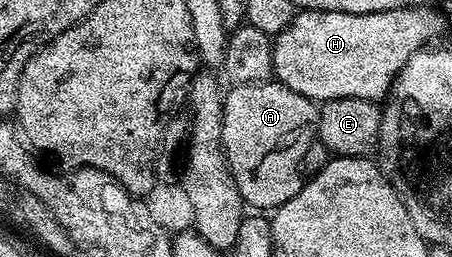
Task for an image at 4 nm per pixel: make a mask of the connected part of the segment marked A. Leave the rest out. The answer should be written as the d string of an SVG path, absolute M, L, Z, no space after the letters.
M271 79L268 81L261 81L260 83L252 83L251 85L236 85L229 90L224 97L223 103L223 151L226 153L227 165L230 168L231 175L234 176L236 187L239 188L240 195L242 196L245 204L252 207L255 205L255 210L258 211L273 211L282 205L288 199L295 197L300 190L302 190L304 184L304 170L302 168L302 156L304 151L308 151L308 143L312 143L316 140L316 134L318 131L318 110L319 106L310 98L300 95L296 91L292 91L288 86L283 85L281 81L277 79Z

